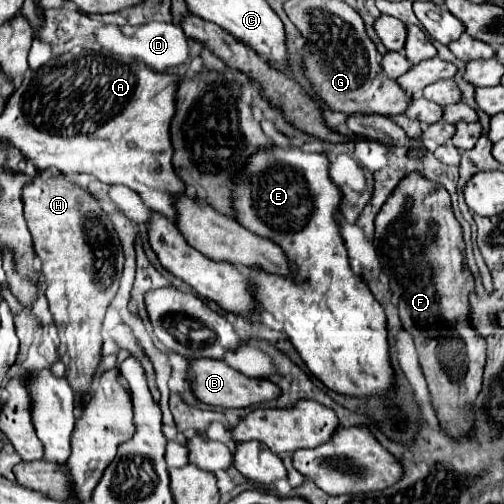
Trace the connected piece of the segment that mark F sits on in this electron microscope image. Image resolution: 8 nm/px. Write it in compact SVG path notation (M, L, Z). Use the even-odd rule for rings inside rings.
M409 174L401 180L401 184L393 190L393 196L387 198L385 206L375 218L375 236L373 244L381 262L381 270L389 278L391 292L399 298L399 318L407 332L413 334L419 364L423 368L429 392L433 396L433 406L441 420L441 426L449 434L467 434L471 430L471 402L481 390L483 380L483 366L485 366L485 338L481 338L469 320L469 296L473 290L473 276L471 272L463 272L463 232L459 222L451 210L449 192L419 176Z

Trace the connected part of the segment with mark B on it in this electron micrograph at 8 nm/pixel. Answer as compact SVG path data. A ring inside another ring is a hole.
M195 358L189 360L189 366L193 370L193 396L207 404L207 406L221 406L221 408L249 408L253 404L259 404L263 400L271 400L279 394L279 388L261 378L251 378L245 376L231 366L227 366L223 360L209 360L209 358Z

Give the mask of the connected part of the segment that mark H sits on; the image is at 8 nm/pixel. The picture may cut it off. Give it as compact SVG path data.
M37 174L35 182L23 188L23 204L25 204L25 220L29 232L33 236L33 248L41 260L41 274L47 278L45 296L49 300L49 310L53 314L55 326L59 330L59 358L65 362L69 372L69 384L77 396L91 394L91 378L101 360L101 324L107 306L115 298L119 288L119 278L123 270L123 250L117 238L117 232L107 218L107 214L99 208L99 204L89 196L89 192L73 186L63 176L51 178Z

